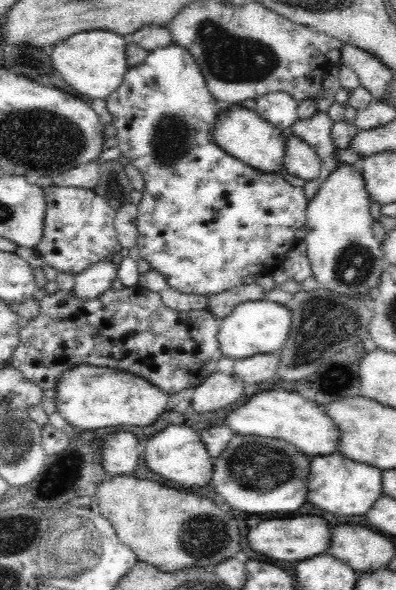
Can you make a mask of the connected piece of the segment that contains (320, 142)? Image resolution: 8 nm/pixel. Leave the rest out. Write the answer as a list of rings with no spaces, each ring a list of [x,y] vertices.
[[[316,111],[308,118],[296,118],[287,134],[304,141],[321,157],[322,173],[325,176],[338,167],[339,161],[332,158],[336,147],[330,140],[330,127],[333,120],[327,112]]]

